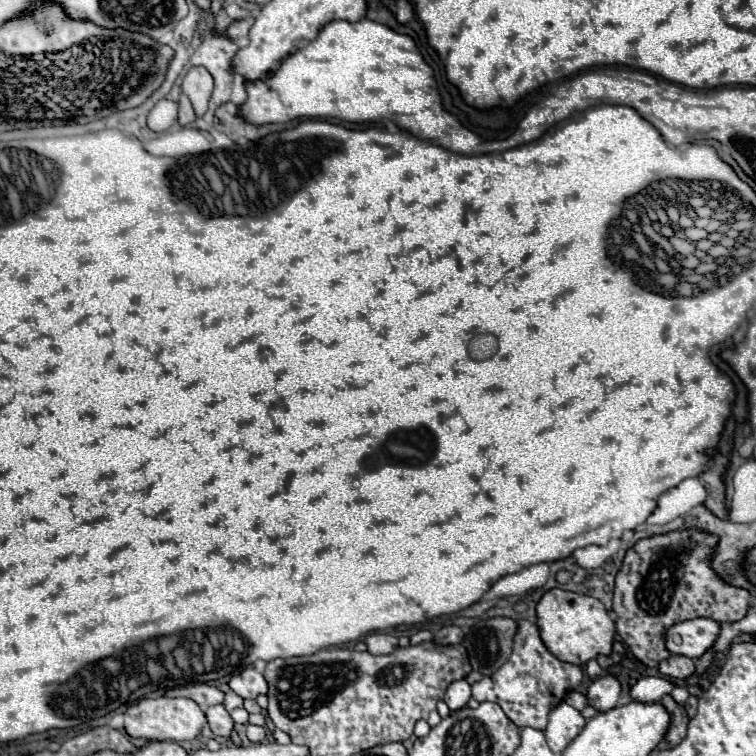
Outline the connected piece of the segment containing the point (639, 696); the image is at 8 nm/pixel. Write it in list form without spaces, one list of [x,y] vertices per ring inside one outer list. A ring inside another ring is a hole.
[[[646,676],[640,678],[632,688],[630,688],[630,698],[636,702],[644,702],[644,704],[652,704],[658,702],[664,694],[670,694],[674,690],[674,682],[668,678],[654,678],[654,676]]]

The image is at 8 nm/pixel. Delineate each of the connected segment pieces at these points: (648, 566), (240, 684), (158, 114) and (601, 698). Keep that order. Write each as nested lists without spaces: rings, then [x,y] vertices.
[[[686,528],[642,538],[626,552],[616,574],[612,610],[616,612],[618,636],[646,666],[658,666],[660,660],[670,656],[662,636],[672,624],[690,618],[734,622],[748,612],[750,592],[726,584],[710,566],[716,546],[718,536]]]
[[[252,666],[240,670],[234,674],[228,682],[230,690],[234,690],[240,698],[256,698],[258,694],[268,694],[268,684],[260,672],[256,672]]]
[[[160,100],[148,114],[148,128],[154,132],[166,132],[178,116],[178,102]]]
[[[604,674],[590,684],[586,696],[590,706],[594,706],[598,712],[606,712],[614,708],[620,698],[620,682],[612,674]]]

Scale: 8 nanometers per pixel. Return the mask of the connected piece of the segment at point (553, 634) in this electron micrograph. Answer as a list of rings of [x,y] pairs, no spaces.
[[[552,588],[536,604],[536,616],[538,616],[536,624],[544,646],[558,660],[584,666],[590,658],[612,652],[614,622],[610,620],[604,604],[592,596]]]

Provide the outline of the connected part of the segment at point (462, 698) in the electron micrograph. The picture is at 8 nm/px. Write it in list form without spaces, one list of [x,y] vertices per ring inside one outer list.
[[[466,680],[452,682],[444,694],[444,702],[448,704],[450,710],[464,708],[468,700],[470,700],[470,684]]]

